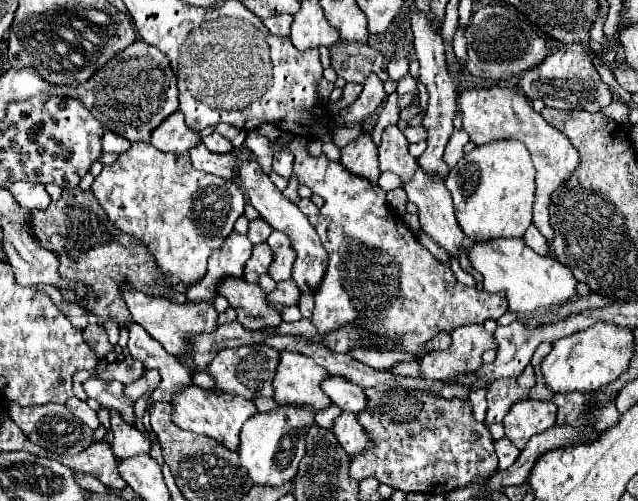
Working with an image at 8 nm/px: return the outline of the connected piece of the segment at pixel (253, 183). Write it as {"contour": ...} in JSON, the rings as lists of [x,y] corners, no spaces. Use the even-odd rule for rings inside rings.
{"contour":[[[243,161],[239,167],[237,179],[239,179],[239,185],[245,187],[245,193],[247,193],[249,201],[253,203],[253,207],[259,211],[259,215],[275,231],[281,231],[291,239],[293,249],[297,253],[297,261],[293,265],[293,281],[297,283],[301,293],[313,293],[317,289],[317,283],[321,281],[321,275],[325,273],[325,263],[327,263],[327,251],[323,249],[315,227],[309,223],[309,219],[305,219],[305,215],[301,215],[297,205],[293,205],[289,199],[285,199],[281,195],[281,191],[273,185],[269,175],[265,175],[255,161]]]}

